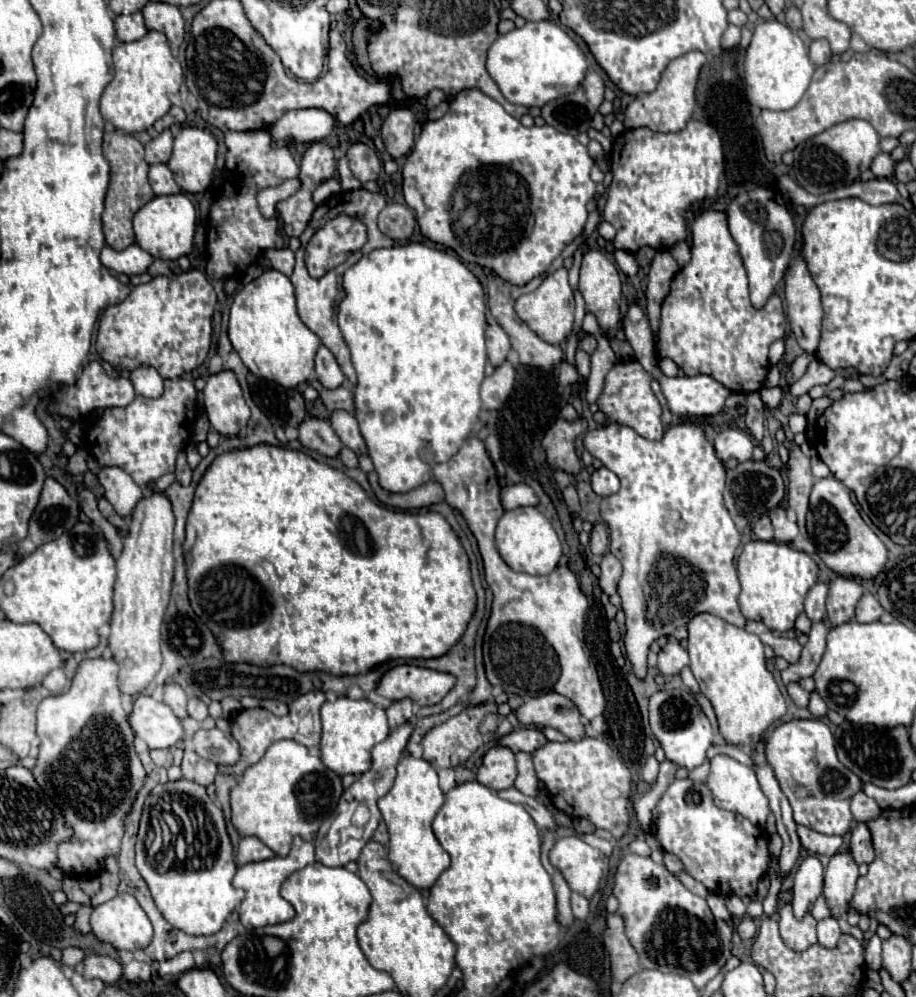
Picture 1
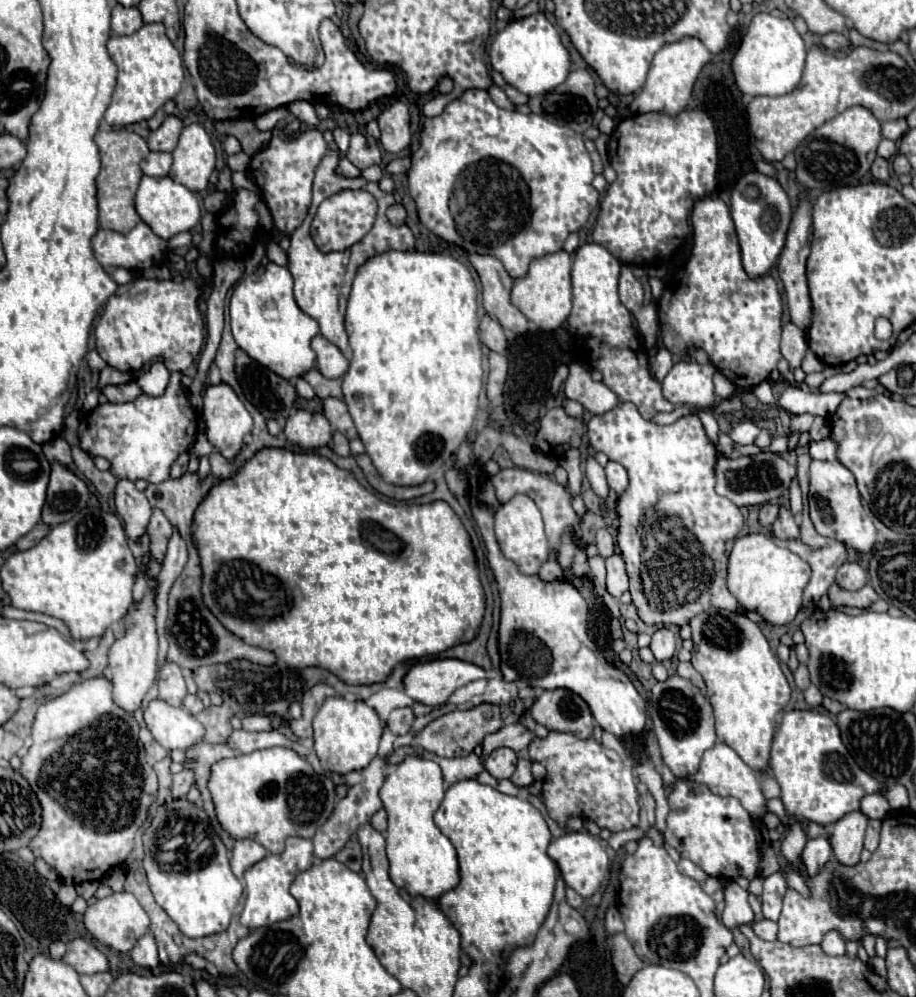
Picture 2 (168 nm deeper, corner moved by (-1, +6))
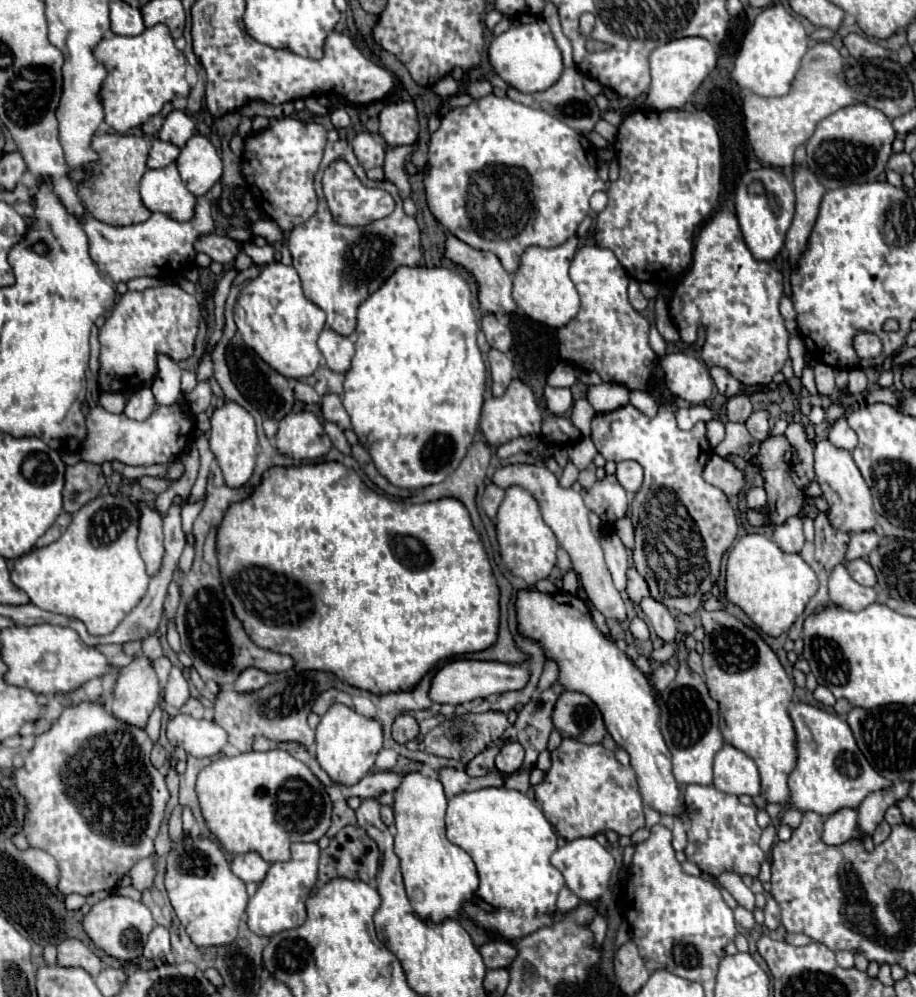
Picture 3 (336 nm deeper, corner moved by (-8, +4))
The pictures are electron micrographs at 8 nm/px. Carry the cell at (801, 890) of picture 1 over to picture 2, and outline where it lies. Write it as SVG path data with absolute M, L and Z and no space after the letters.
M813 838L807 842L803 854L803 864L805 864L805 874L809 878L817 876L823 868L825 868L825 862L831 860L831 844L827 838Z

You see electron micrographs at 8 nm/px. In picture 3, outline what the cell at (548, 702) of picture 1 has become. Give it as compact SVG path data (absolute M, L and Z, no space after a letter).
M564 690L556 702L552 720L562 738L574 738L586 744L596 744L602 742L606 734L598 706L594 710L594 702L580 692Z

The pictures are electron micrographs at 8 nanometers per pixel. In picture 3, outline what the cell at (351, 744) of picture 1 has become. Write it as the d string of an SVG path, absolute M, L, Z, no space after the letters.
M334 704L320 720L316 728L316 760L320 768L342 786L358 784L374 766L374 760L382 748L382 726L378 720L370 720L356 710Z

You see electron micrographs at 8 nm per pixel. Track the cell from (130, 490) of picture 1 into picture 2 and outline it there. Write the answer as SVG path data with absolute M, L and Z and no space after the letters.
M119 480L115 488L115 508L125 522L125 532L131 540L139 540L145 534L145 526L153 514L153 508L143 492L135 488L131 480Z

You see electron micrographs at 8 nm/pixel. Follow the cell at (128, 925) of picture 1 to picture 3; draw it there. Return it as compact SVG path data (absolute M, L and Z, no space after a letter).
M112 894L90 908L90 912L84 916L82 926L96 948L104 950L112 958L118 958L120 962L126 962L126 960L134 960L134 958L142 956L146 938L156 924L154 924L150 910L142 902Z

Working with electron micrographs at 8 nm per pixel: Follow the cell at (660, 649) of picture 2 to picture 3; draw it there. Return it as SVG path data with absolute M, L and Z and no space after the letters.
M644 598L639 603L642 606L642 612L650 618L656 634L664 640L664 642L672 642L676 640L676 618L674 614L664 608L664 604L660 604L658 600L652 600L652 598Z

